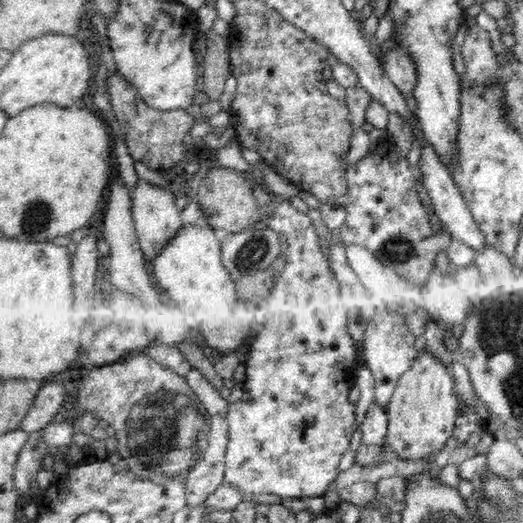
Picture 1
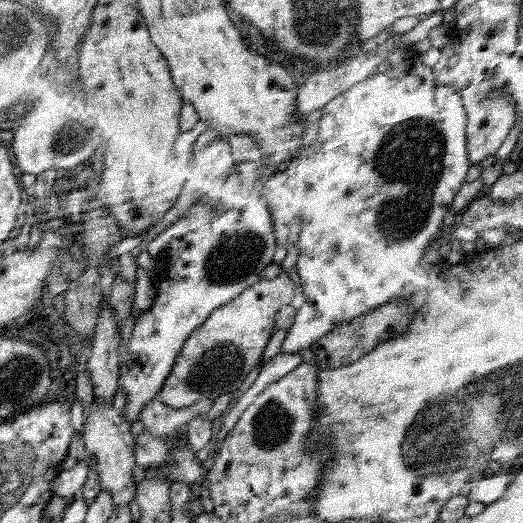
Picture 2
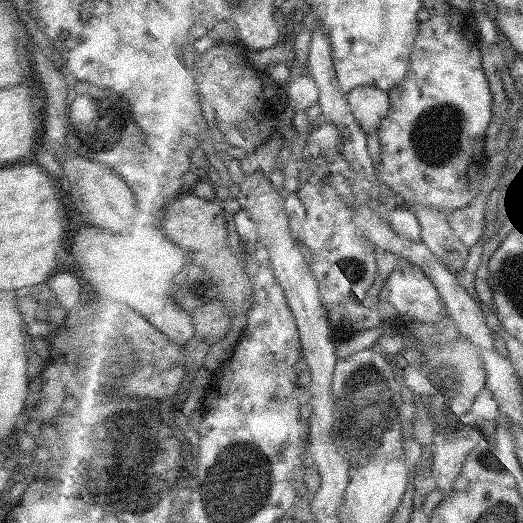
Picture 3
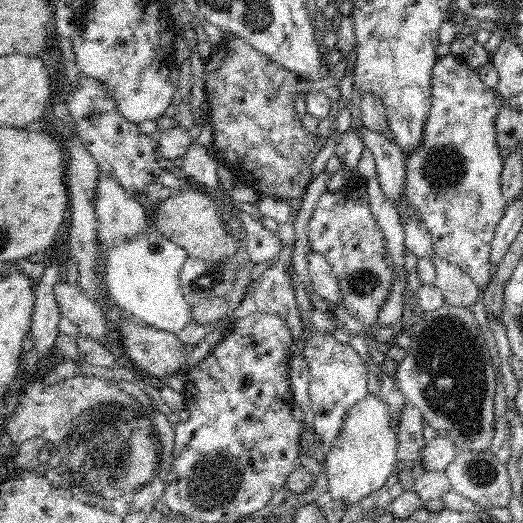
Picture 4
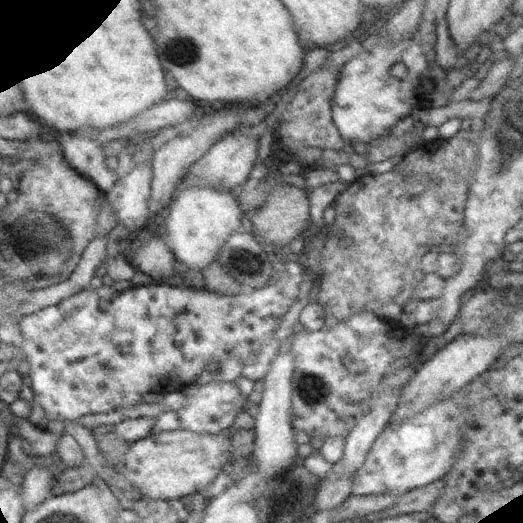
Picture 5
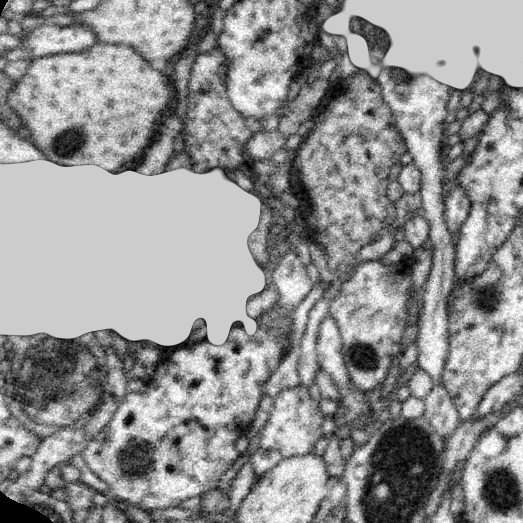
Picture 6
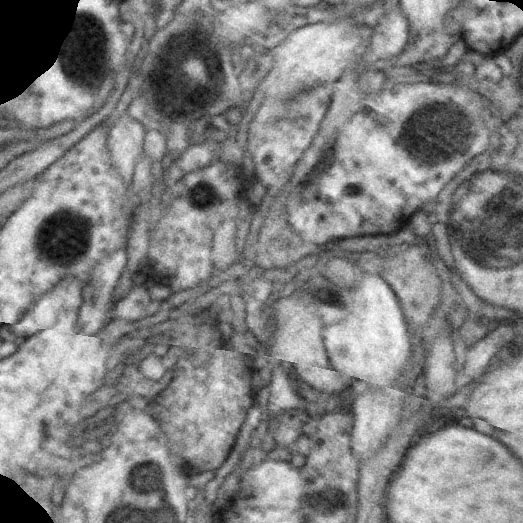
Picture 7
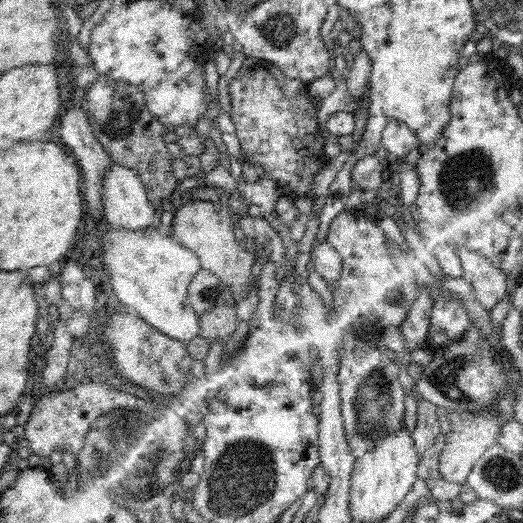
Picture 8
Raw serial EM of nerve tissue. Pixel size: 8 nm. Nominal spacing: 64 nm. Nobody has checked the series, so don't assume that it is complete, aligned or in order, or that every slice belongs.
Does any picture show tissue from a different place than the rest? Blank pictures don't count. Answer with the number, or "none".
2

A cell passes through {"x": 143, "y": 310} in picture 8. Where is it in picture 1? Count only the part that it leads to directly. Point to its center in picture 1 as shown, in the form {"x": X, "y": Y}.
{"x": 192, "y": 270}

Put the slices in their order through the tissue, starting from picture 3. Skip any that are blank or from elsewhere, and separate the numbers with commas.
3, 8, 7, 4, 6, 1, 5

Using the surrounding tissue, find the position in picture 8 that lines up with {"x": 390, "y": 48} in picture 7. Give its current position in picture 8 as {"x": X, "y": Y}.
{"x": 332, "y": 518}

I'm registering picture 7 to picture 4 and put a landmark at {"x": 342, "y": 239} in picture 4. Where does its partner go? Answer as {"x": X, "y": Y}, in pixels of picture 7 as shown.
{"x": 187, "y": 243}

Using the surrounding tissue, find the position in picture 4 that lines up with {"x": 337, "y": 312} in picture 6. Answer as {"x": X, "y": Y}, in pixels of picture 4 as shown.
{"x": 321, "y": 253}

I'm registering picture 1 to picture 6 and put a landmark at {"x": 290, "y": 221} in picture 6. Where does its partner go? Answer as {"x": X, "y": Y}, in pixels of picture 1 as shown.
{"x": 262, "y": 175}

